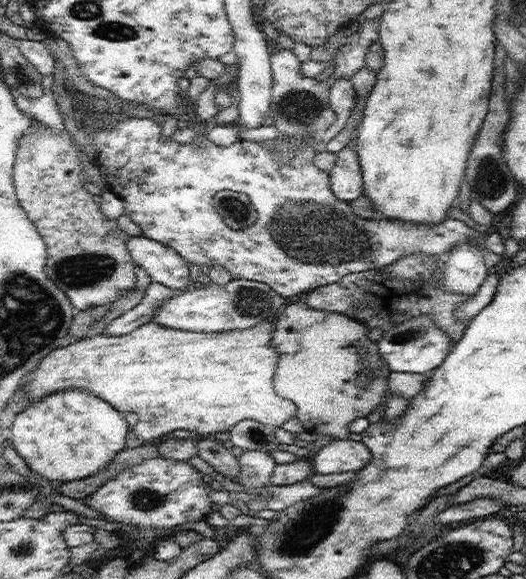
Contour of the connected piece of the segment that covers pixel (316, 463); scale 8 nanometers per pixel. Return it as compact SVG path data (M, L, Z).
M349 437L344 440L335 439L331 443L324 442L323 447L313 452L311 458L315 471L327 475L363 469L371 461L371 453L363 442Z

